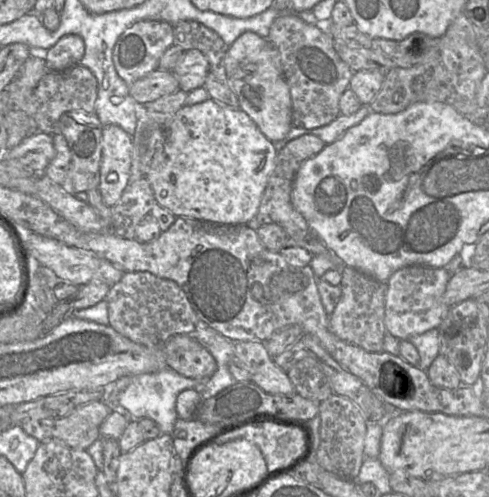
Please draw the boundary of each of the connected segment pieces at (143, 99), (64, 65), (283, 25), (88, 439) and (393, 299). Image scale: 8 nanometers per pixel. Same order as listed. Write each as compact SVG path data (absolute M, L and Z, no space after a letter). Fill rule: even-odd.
M156 69L129 85L129 93L138 105L153 102L179 89L172 71Z
M68 34L63 36L54 46L52 46L47 52L41 52L45 54L46 66L48 71L60 71L67 69L74 65L79 65L80 60L85 53L85 44L79 35Z
M283 16L274 20L267 39L277 47L281 56L284 78L292 99L293 125L314 129L336 119L340 115L340 98L350 85L353 70L335 51L331 35L296 16Z
M92 401L62 418L26 418L20 426L40 443L59 441L72 449L87 451L100 438L100 426L111 413L105 402Z
M422 265L403 267L388 279L385 296L386 331L400 340L437 329L446 318L450 308L444 303L443 295L451 273L446 268L432 268Z

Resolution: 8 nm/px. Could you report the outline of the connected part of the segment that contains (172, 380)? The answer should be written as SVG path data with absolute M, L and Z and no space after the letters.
M169 368L155 373L133 376L132 382L119 395L118 404L126 411L129 419L149 418L156 422L162 434L171 435L178 419L176 410L178 395L186 389L193 389L202 380L187 378Z

